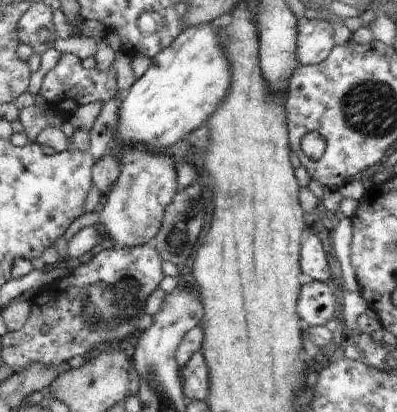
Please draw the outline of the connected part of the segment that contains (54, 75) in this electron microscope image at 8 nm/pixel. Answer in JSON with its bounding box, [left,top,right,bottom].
[39,51,120,118]

